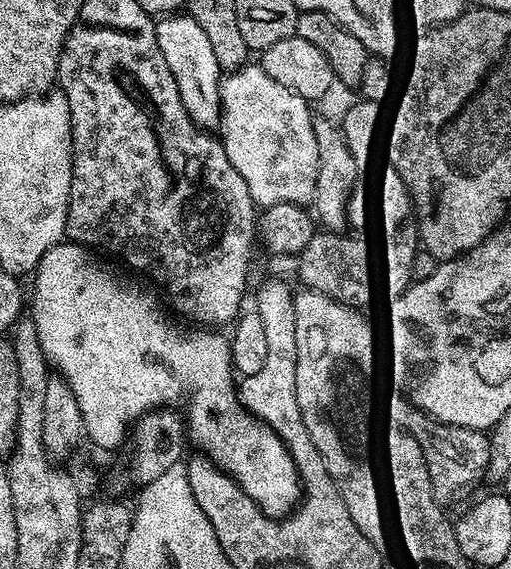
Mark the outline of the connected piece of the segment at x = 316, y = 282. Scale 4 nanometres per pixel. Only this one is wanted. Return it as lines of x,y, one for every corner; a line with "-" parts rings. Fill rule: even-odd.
315,233
297,252
295,271
304,288
320,291
339,303
366,308
371,299
371,247
363,239
350,239
339,233
-
323,234
323,235
319,235

